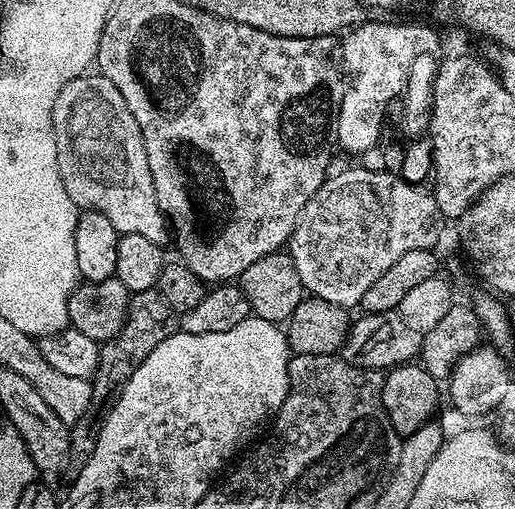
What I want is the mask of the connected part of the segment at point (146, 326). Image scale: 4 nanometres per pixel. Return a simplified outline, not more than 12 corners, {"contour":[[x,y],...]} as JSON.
{"contour":[[157,289],[131,294],[101,344],[90,408],[69,428],[71,464],[92,457],[106,413],[179,316]]}

